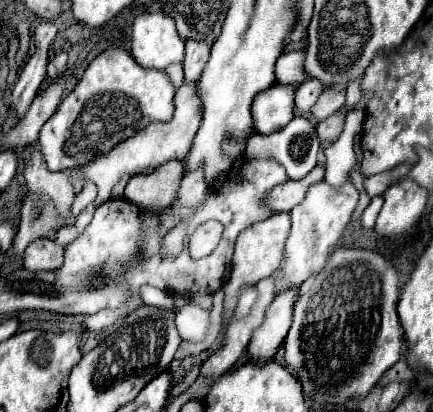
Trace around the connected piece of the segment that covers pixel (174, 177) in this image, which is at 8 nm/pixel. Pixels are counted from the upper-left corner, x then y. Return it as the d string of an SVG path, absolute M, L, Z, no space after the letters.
M168 161L152 173L134 175L124 191L124 197L142 209L158 209L170 205L176 197L176 189L184 179L182 161Z

